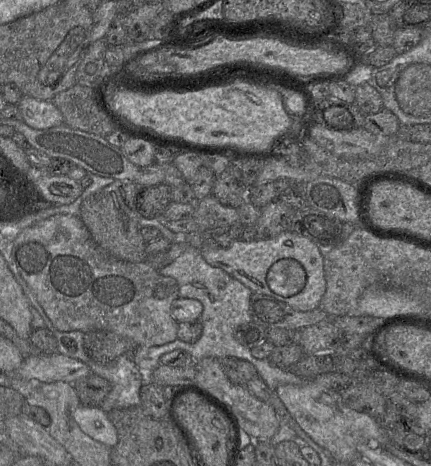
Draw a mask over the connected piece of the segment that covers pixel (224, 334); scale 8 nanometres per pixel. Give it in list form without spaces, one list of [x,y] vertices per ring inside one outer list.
[[[187,247],[184,252],[169,265],[158,270],[163,276],[174,278],[178,284],[178,297],[195,299],[203,306],[199,321],[202,324],[202,334],[193,343],[186,343],[186,352],[199,361],[206,357],[221,359],[224,357],[236,357],[250,362],[256,369],[256,374],[261,377],[271,390],[280,385],[300,385],[305,382],[288,369],[273,365],[268,359],[255,358],[250,349],[243,346],[235,338],[235,332],[239,326],[250,322],[249,300],[252,291],[236,280],[224,270],[209,265],[201,255],[200,249]]]

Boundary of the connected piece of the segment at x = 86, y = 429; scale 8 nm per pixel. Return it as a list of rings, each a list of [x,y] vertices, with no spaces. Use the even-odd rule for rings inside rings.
[[[80,405],[74,411],[74,419],[80,429],[93,440],[109,448],[113,448],[117,444],[117,431],[108,419],[107,413],[100,407]]]

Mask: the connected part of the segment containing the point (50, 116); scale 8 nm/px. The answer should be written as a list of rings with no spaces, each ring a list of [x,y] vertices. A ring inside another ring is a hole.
[[[22,96],[18,107],[22,121],[33,129],[49,129],[64,123],[61,111],[52,101]]]

